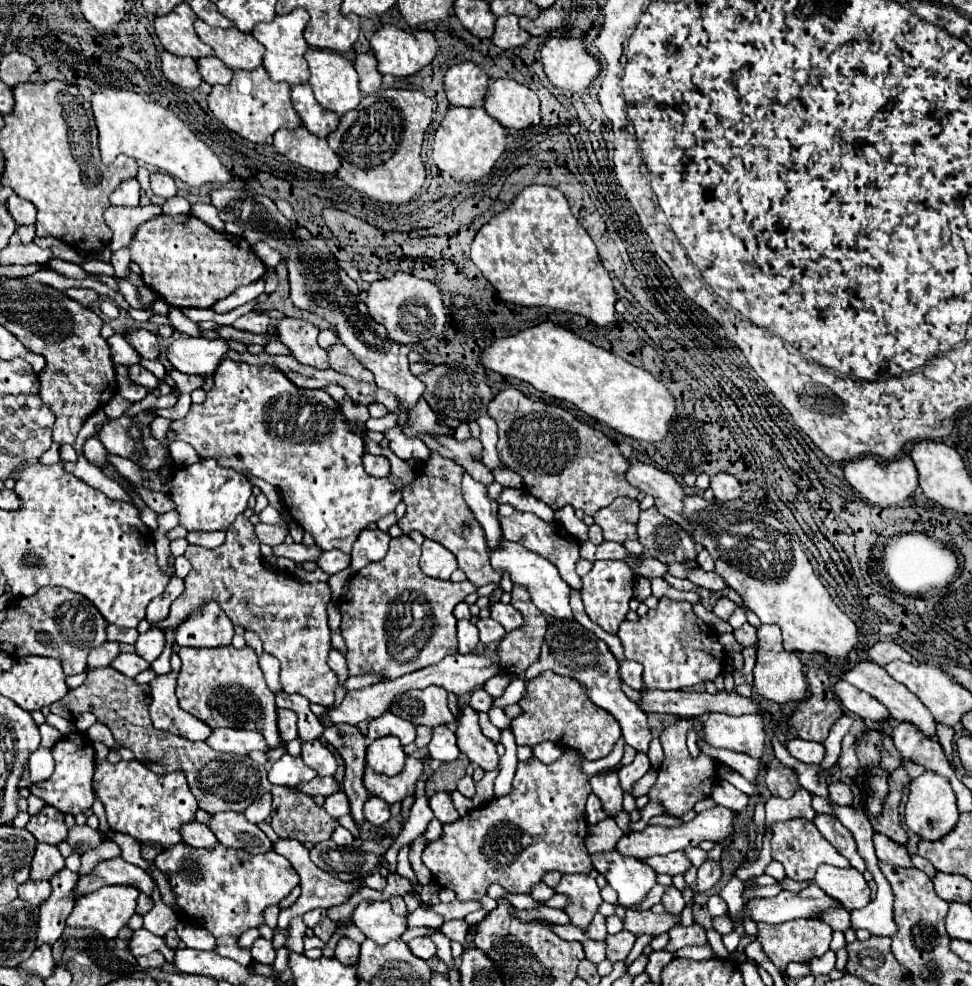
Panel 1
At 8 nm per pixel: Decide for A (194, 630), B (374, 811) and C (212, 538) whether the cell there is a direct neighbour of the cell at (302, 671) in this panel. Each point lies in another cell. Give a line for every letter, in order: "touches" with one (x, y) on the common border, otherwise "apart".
A: touches (204, 604)
B: apart
C: touches (207, 547)

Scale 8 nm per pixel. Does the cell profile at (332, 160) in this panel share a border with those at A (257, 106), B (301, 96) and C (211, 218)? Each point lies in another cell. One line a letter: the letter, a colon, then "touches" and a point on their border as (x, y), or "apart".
A: touches (285, 128)
B: touches (313, 133)
C: apart

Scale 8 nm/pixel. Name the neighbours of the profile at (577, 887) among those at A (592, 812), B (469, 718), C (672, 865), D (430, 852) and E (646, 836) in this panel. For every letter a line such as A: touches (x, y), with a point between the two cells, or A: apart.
A: apart
B: apart
C: apart
D: touches (577, 873)
E: apart

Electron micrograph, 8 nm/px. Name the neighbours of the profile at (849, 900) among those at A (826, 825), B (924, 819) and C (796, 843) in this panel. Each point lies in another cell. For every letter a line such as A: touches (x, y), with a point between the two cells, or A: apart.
A: touches (856, 868)
B: apart
C: touches (830, 865)

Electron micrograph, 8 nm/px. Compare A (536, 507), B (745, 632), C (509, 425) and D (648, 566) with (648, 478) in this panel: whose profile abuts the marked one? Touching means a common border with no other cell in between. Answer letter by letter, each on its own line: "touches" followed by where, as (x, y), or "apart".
A: apart
B: apart
C: touches (629, 482)
D: apart

